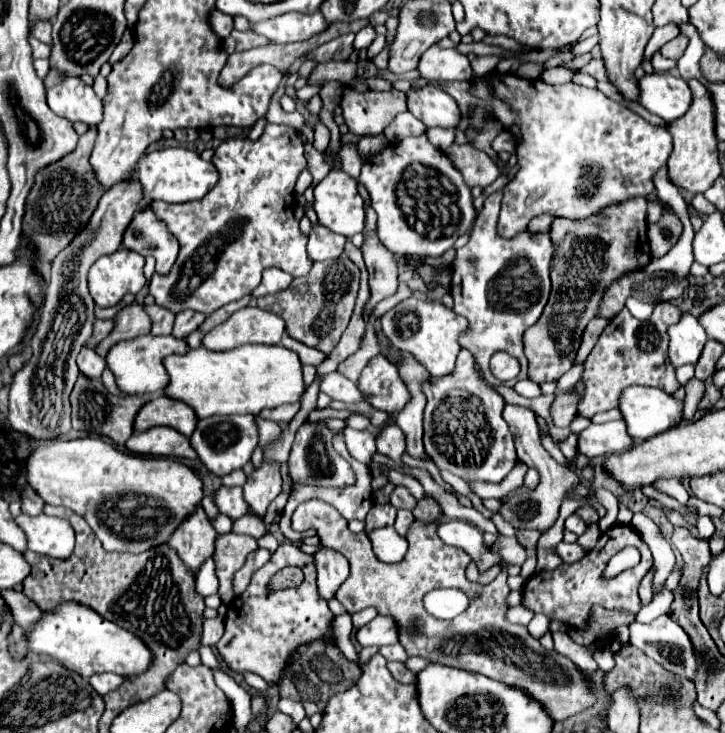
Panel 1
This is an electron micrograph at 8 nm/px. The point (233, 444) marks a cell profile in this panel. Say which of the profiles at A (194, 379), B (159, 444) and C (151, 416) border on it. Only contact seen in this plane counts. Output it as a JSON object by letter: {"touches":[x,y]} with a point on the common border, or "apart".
{"A":{"touches":[228,414]},"B":{"touches":[193,448]},"C":{"touches":[195,428]}}

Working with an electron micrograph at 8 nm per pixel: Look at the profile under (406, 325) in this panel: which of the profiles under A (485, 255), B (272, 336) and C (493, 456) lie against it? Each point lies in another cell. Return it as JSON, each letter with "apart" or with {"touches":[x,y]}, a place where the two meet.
{"A":{"touches":[463,316]},"B":"apart","C":{"touches":[446,374]}}

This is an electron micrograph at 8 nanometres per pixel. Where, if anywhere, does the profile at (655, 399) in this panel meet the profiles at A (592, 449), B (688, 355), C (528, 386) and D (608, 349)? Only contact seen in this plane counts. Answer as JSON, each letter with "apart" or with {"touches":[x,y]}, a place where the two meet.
{"A":{"touches":[627,431]},"B":"apart","C":"apart","D":{"touches":[642,385]}}

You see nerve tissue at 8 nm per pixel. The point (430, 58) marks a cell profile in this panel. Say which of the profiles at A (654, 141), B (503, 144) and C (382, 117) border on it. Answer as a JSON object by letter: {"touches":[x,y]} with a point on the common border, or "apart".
{"A":{"touches":[457,80]},"B":"apart","C":"apart"}

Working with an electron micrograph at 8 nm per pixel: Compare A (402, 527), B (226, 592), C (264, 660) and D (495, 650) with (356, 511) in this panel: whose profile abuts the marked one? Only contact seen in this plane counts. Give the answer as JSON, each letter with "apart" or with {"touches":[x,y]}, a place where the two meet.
{"A":"apart","B":"apart","C":{"touches":[292,543]},"D":{"touches":[314,527]}}

